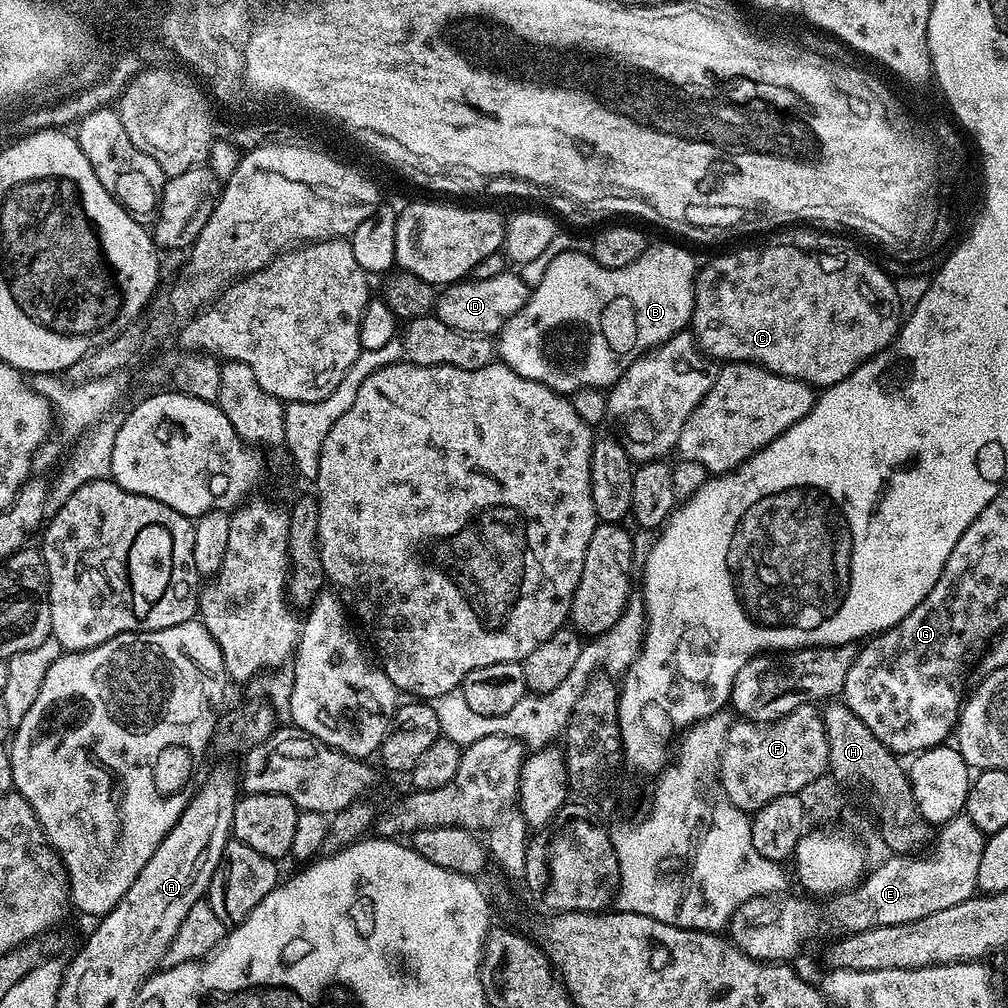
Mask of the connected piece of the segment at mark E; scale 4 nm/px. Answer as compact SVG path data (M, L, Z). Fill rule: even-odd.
M958 815L939 827L932 844L934 851L927 851L919 856L893 853L888 856L889 859L885 864L878 865L874 872L873 870L869 871L858 886L846 892L829 895L819 901L821 904L815 904L817 902L815 899L806 898L808 900L803 900L800 896L792 896L793 894L750 898L750 902L738 906L738 910L732 915L730 939L744 953L756 960L788 962L793 959L791 956L799 954L800 947L807 940L814 939L819 932L847 934L870 930L878 926L905 924L926 918L929 914L956 906L959 902L971 899L975 895L979 859L982 858L982 850L985 849L985 839L985 833L978 830L967 816Z

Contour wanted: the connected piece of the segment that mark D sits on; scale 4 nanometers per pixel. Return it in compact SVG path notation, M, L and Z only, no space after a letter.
M505 270L494 278L475 280L465 278L455 284L449 284L437 295L434 315L446 326L471 336L495 337L504 329L504 323L522 306L526 306L530 287L515 271Z

